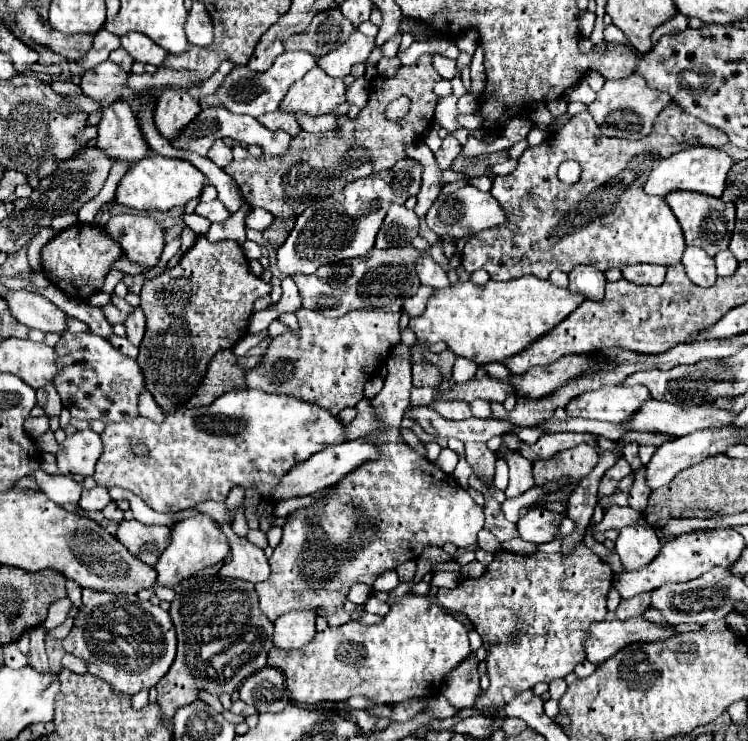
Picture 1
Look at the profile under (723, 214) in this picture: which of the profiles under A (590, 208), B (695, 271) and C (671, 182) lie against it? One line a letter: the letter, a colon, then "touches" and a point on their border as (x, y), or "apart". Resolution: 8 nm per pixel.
A: touches (677, 219)
B: touches (701, 248)
C: touches (693, 191)

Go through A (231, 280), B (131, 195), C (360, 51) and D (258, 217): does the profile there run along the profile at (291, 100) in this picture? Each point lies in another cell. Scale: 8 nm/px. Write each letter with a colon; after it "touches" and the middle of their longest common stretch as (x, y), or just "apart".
A: apart
B: apart
C: touches (328, 74)
D: apart

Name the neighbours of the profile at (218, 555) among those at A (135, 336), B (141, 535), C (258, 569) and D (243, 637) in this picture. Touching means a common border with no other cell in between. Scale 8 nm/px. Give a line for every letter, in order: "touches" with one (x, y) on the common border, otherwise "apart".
A: apart
B: touches (165, 548)
C: touches (225, 536)
D: touches (185, 578)

